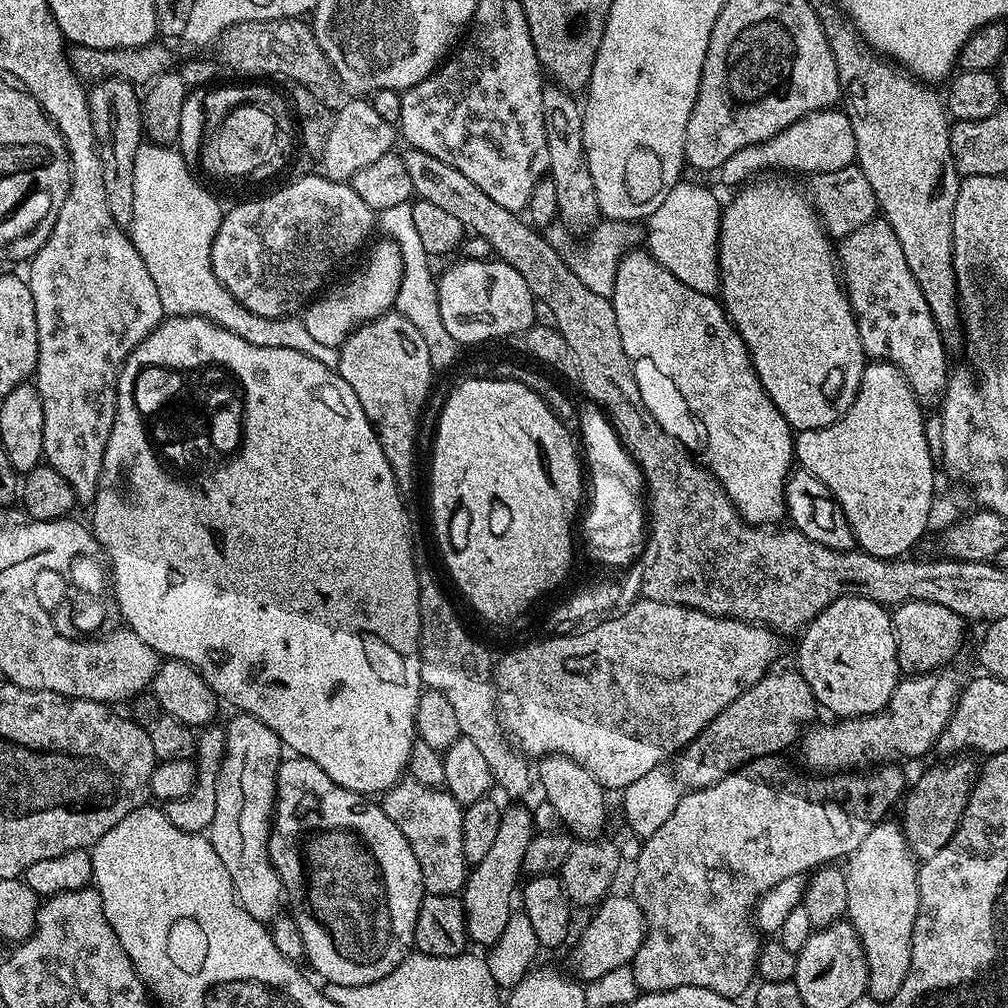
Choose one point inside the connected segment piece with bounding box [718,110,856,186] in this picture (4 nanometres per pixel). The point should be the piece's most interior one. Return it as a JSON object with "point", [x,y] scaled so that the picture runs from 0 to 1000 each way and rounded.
{"point":[816,140]}

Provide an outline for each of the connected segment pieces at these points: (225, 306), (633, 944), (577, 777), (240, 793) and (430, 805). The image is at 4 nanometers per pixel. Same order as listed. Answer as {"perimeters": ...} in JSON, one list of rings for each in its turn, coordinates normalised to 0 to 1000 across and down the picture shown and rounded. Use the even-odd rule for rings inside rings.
{"perimeters":[[[[143,141],[137,153],[133,153],[133,216],[129,233],[141,260],[145,260],[145,268],[149,268],[149,276],[153,276],[158,309],[164,314],[199,313],[252,343],[296,347],[319,359],[319,363],[336,366],[337,346],[314,339],[304,327],[301,316],[289,313],[274,316],[249,311],[213,275],[209,266],[209,242],[218,222],[220,205],[190,176],[182,153],[175,149],[171,145]]],[[[604,887],[595,894],[590,902],[591,910],[575,925],[575,930],[566,938],[567,960],[576,973],[582,974],[597,970],[604,962],[622,960],[627,955],[629,946],[633,946],[633,938],[639,934],[639,908],[626,888],[611,889]]],[[[553,746],[547,747],[535,755],[534,782],[540,785],[539,793],[554,807],[557,818],[568,830],[575,833],[590,833],[599,821],[599,813],[603,810],[603,802],[599,799],[601,784],[585,768],[585,764],[577,764],[573,756],[562,752]]],[[[241,708],[231,709],[231,714],[222,722],[222,751],[214,777],[214,800],[212,815],[204,828],[210,834],[212,843],[216,843],[216,851],[220,851],[220,859],[224,859],[234,884],[234,892],[256,916],[269,918],[274,904],[280,901],[280,882],[278,869],[275,867],[266,846],[266,828],[270,822],[270,803],[274,800],[274,769],[280,753],[280,739],[276,728],[264,720],[264,716],[256,716],[256,712]]],[[[398,772],[379,790],[383,812],[403,827],[411,851],[415,851],[415,863],[419,863],[419,875],[424,888],[451,889],[464,872],[466,858],[458,847],[458,812],[460,802],[440,782],[419,780],[419,776]]]]}

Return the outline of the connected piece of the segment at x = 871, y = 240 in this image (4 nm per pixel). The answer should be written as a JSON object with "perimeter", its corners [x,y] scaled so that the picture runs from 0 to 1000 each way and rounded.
{"perimeter":[[[870,216],[836,235],[828,252],[837,288],[851,319],[858,354],[878,357],[893,365],[910,397],[932,398],[942,372],[938,334],[923,312],[923,304],[919,304],[911,280],[907,280],[907,272],[903,272],[903,264],[899,264],[899,252],[895,252],[891,232],[887,232],[876,216]]]}

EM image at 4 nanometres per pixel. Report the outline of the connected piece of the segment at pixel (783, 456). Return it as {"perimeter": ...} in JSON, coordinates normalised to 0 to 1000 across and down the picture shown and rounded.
{"perimeter":[[[625,248],[616,256],[613,260],[609,288],[605,297],[609,304],[609,315],[613,315],[613,331],[617,331],[617,347],[621,347],[624,357],[627,358],[627,366],[631,372],[635,394],[641,407],[645,407],[645,411],[649,411],[653,423],[657,423],[657,427],[661,427],[661,431],[669,434],[684,448],[692,450],[694,459],[708,470],[708,474],[712,474],[712,478],[720,486],[720,490],[726,496],[726,501],[732,505],[737,516],[742,520],[773,521],[780,512],[778,479],[788,464],[788,427],[782,422],[780,415],[776,415],[772,403],[768,403],[768,399],[760,391],[760,387],[748,367],[744,351],[740,347],[740,339],[736,339],[732,327],[726,322],[726,317],[718,311],[717,302],[710,294],[701,294],[692,288],[685,288],[685,284],[681,284],[681,280],[673,280],[673,276],[669,276],[669,272],[665,272],[665,268],[661,268],[661,264],[657,264],[651,259],[647,255],[647,251],[642,248]]]}

